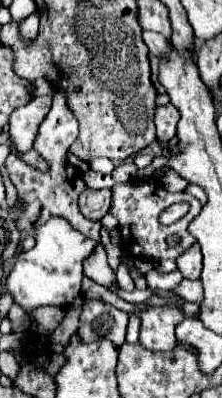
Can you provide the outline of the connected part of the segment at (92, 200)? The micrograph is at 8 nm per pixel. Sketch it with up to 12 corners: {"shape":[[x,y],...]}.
{"shape":[[110,189],[82,191],[84,217],[98,221],[110,209]]}

